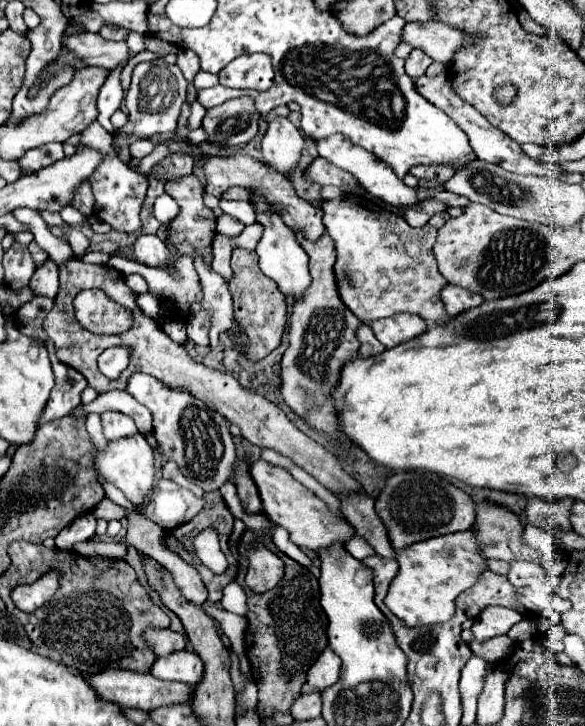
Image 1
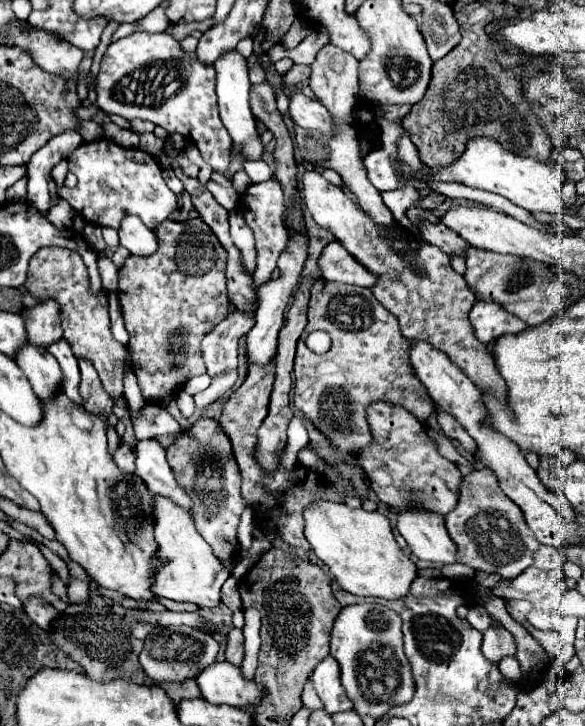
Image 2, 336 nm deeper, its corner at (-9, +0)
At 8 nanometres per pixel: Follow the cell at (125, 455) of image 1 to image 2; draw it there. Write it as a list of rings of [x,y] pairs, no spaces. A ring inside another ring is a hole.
[[[152,495],[154,499],[154,539],[158,549],[154,561],[160,565],[152,571],[154,595],[168,597],[174,601],[190,601],[198,607],[214,609],[220,605],[220,587],[230,577],[222,563],[212,555],[212,547],[202,539],[194,527],[192,515],[178,503],[164,495]]]

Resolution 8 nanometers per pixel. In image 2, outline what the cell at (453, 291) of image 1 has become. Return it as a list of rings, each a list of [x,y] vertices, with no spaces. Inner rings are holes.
[[[488,301],[474,303],[470,311],[470,323],[474,327],[478,341],[482,343],[490,343],[504,333],[518,333],[528,327],[522,319],[514,317],[498,303],[488,303]]]

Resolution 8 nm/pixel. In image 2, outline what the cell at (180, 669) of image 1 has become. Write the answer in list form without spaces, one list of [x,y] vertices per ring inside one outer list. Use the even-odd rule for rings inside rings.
[[[228,661],[208,665],[196,675],[196,683],[202,697],[214,705],[226,703],[232,707],[248,707],[258,703],[262,697],[262,687],[258,687],[254,681],[246,681],[240,675],[240,669]]]

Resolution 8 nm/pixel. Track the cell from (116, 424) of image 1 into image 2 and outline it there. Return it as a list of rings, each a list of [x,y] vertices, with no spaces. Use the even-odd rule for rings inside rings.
[[[144,439],[136,441],[136,475],[146,483],[146,487],[152,493],[162,493],[180,507],[186,507],[190,511],[190,497],[178,487],[168,463],[166,463],[166,451],[160,445],[158,439]]]

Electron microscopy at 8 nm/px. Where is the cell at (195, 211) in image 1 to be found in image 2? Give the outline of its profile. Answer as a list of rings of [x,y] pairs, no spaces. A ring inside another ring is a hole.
[[[200,217],[186,221],[162,221],[156,227],[156,235],[160,241],[160,249],[152,257],[136,257],[130,255],[120,269],[118,297],[122,305],[122,315],[126,323],[126,331],[130,335],[128,347],[134,355],[136,377],[140,391],[148,403],[160,401],[168,391],[180,387],[186,379],[194,375],[202,375],[206,371],[200,355],[200,341],[206,333],[210,333],[220,321],[226,319],[230,311],[228,295],[226,295],[226,251],[220,245],[218,237]]]

